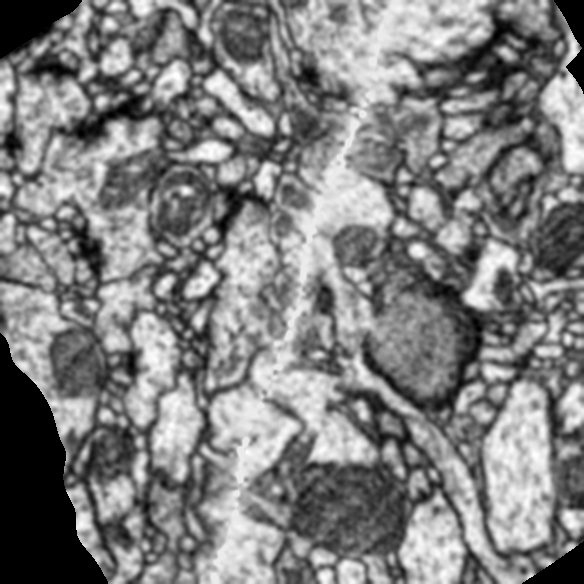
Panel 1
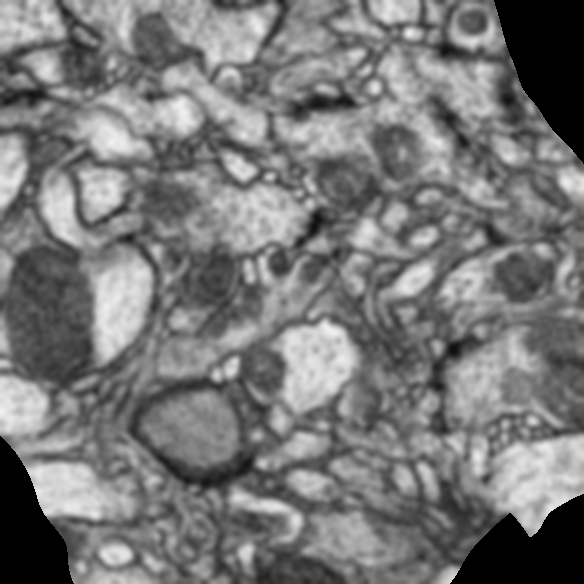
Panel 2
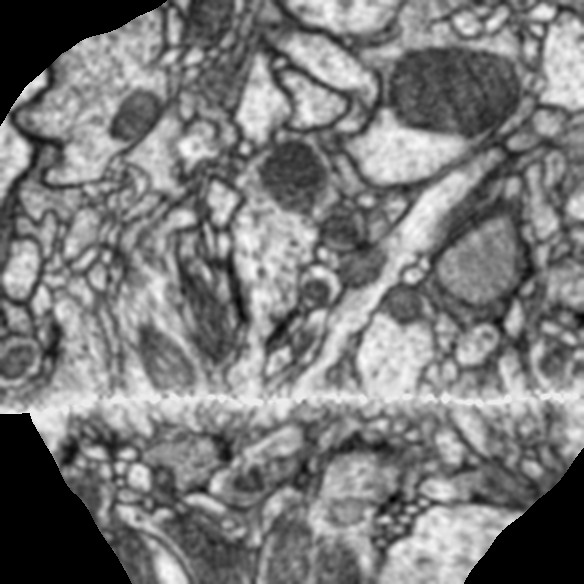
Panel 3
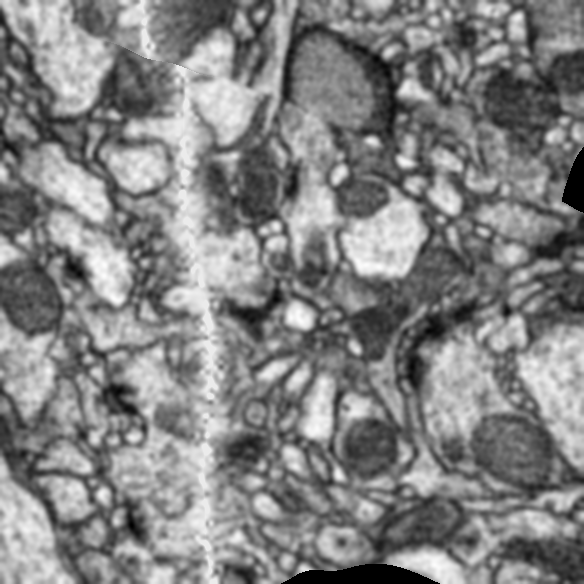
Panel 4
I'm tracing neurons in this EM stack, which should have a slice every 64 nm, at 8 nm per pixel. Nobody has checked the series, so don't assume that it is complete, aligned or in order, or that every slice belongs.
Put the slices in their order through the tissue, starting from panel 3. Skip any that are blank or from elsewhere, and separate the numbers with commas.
3, 2, 1, 4

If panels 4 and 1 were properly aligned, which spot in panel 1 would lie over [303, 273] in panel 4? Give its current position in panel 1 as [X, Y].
[290, 203]

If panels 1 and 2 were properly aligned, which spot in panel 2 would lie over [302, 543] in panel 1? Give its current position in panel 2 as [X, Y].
[5, 270]

